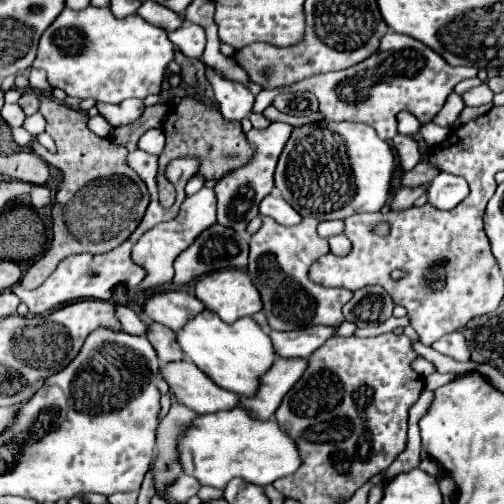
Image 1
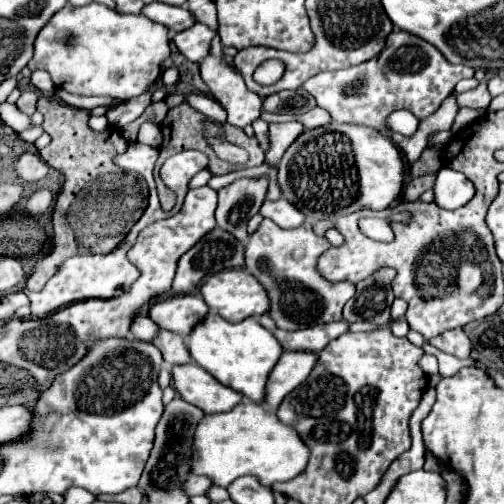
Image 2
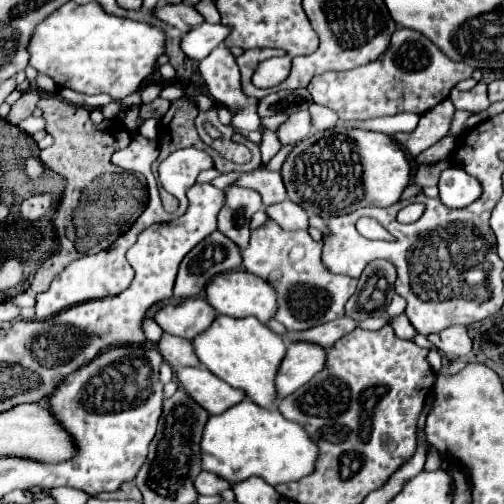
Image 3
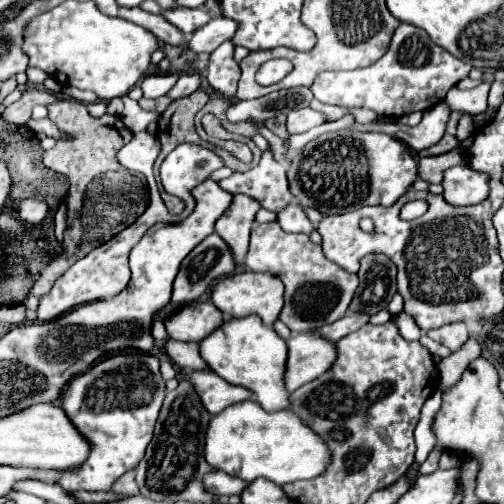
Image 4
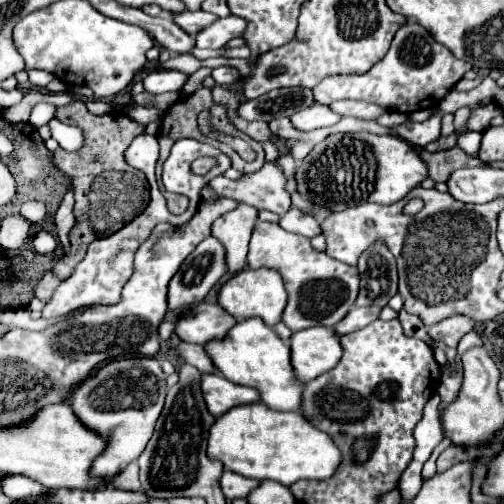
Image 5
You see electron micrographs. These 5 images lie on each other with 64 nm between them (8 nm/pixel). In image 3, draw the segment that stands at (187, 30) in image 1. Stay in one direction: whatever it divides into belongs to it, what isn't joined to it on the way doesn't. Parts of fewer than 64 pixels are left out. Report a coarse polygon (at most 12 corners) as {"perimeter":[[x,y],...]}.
{"perimeter":[[208,24],[186,32],[182,52],[200,62],[226,36],[228,26]]}

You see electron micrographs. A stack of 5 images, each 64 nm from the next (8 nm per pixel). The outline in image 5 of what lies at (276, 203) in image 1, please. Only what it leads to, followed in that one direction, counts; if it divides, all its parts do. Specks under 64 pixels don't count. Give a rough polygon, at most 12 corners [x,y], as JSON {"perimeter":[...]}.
{"perimeter":[[290,208],[280,226],[302,236],[320,234],[316,218]]}

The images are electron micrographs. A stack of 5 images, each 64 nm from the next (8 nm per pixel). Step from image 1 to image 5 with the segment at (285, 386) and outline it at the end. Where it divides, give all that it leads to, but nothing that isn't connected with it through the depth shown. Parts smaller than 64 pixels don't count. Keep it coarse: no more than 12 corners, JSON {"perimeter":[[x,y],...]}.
{"perimeter":[[306,328],[290,338],[300,382],[332,370],[342,358],[332,328]]}

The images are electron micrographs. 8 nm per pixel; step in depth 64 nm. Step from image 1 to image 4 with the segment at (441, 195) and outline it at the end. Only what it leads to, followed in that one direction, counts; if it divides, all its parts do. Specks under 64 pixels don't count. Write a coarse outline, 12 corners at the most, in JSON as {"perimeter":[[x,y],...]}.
{"perimeter":[[454,166],[444,172],[444,200],[478,204],[488,176]]}

